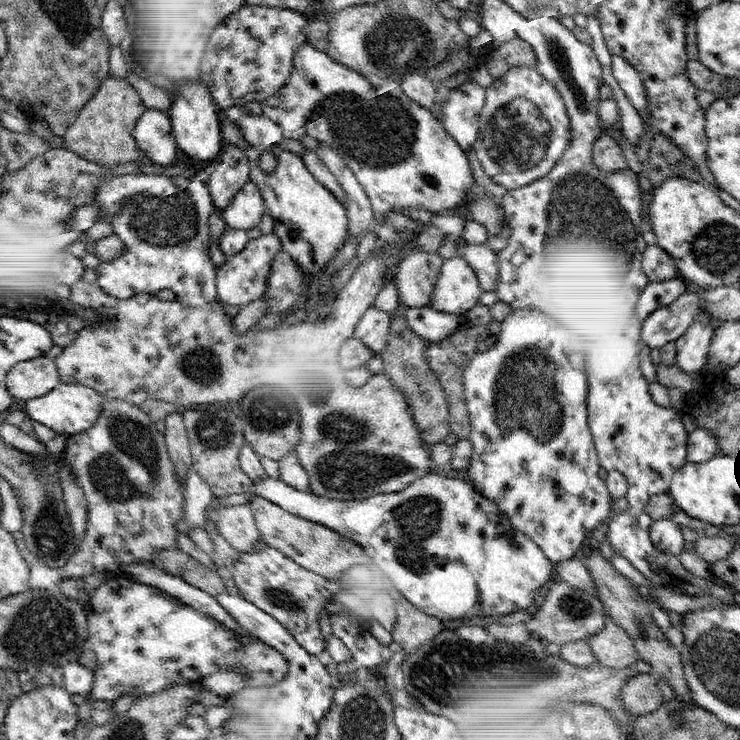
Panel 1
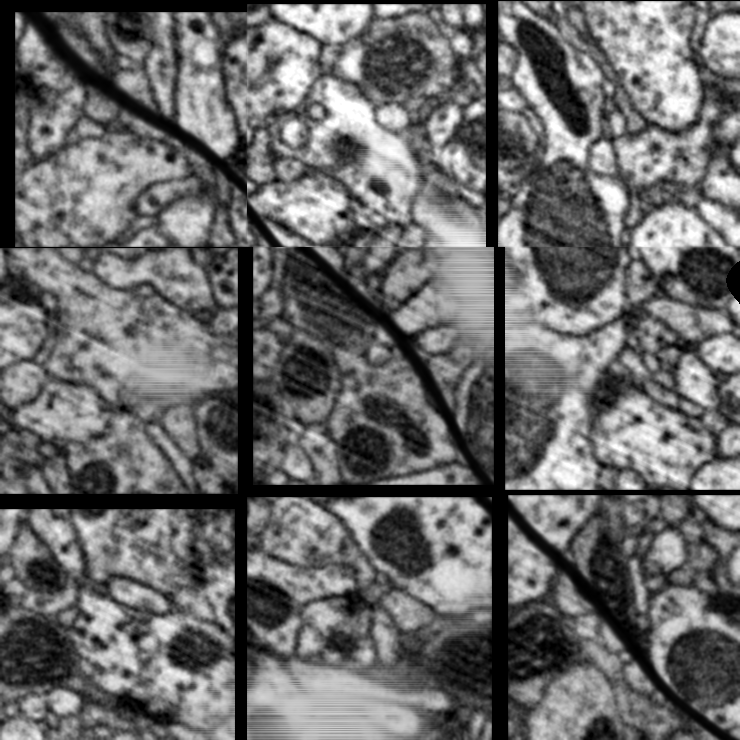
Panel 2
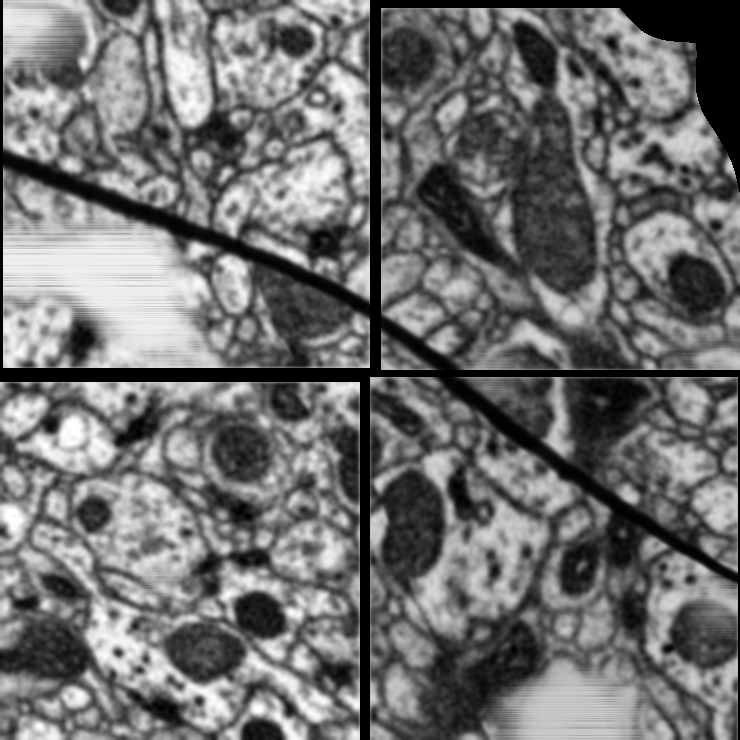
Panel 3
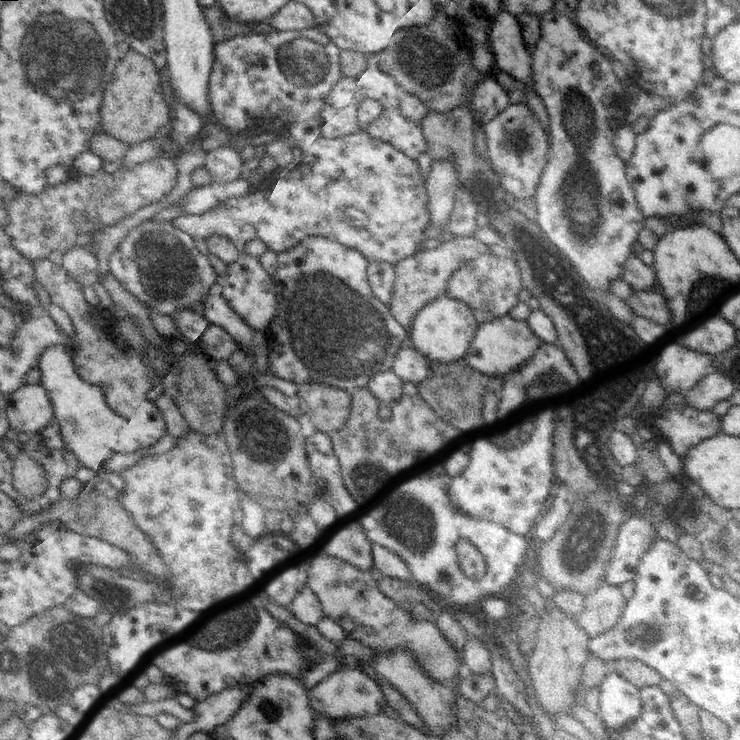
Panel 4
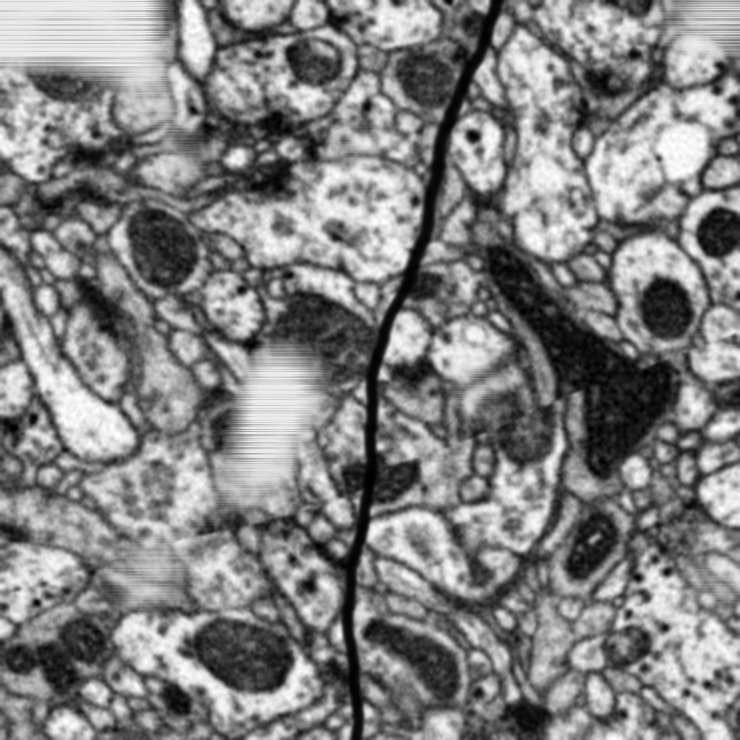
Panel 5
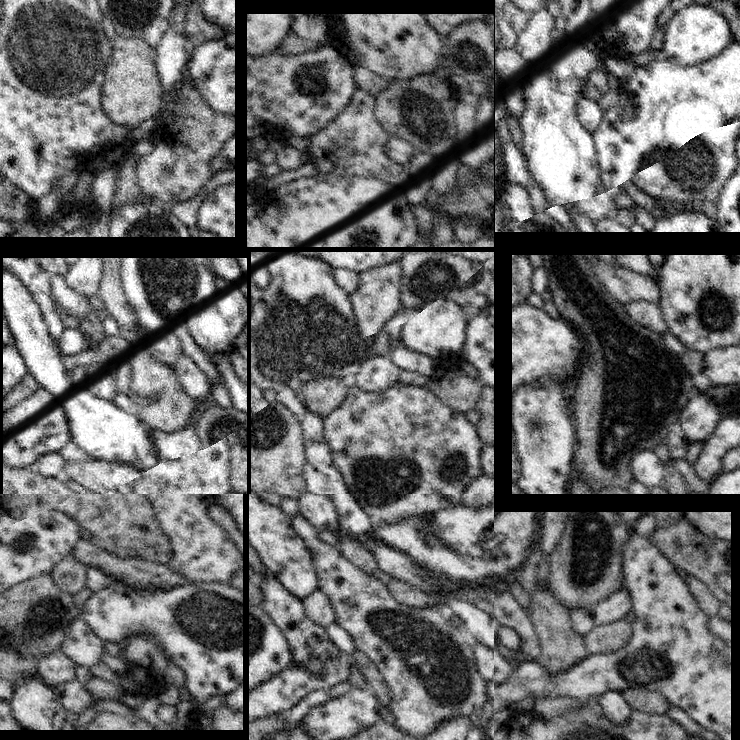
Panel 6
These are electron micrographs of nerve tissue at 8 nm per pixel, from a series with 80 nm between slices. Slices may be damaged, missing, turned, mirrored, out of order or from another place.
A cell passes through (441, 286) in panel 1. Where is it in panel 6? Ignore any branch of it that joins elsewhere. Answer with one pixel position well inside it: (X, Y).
(437, 327)

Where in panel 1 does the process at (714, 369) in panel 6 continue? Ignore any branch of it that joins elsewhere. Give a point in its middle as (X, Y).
(731, 342)

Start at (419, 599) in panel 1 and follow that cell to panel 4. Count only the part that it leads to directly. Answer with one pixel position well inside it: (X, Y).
(417, 520)

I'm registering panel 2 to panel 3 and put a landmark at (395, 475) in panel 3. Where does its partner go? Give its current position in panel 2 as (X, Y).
(393, 501)

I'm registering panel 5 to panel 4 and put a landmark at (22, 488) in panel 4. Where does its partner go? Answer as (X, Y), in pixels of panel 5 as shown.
(4, 480)

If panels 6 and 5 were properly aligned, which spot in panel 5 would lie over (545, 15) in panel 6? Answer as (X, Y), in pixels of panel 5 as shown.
(514, 3)

